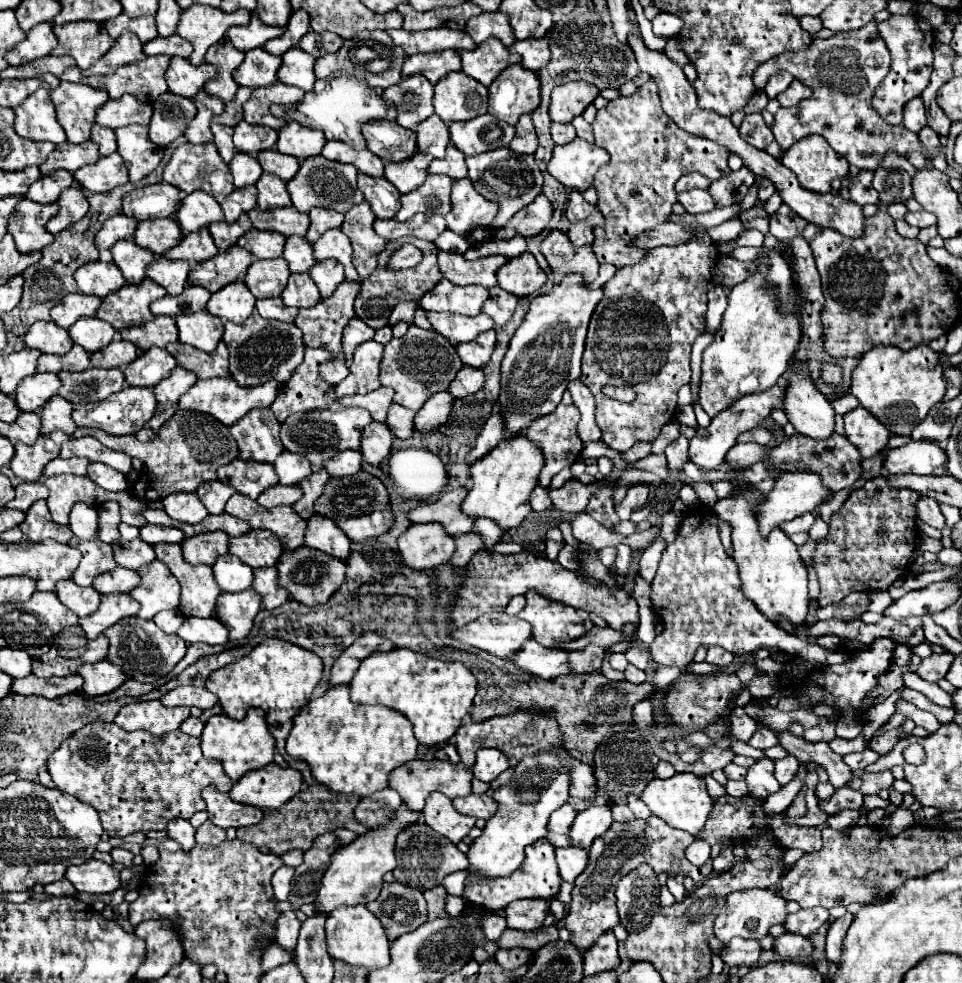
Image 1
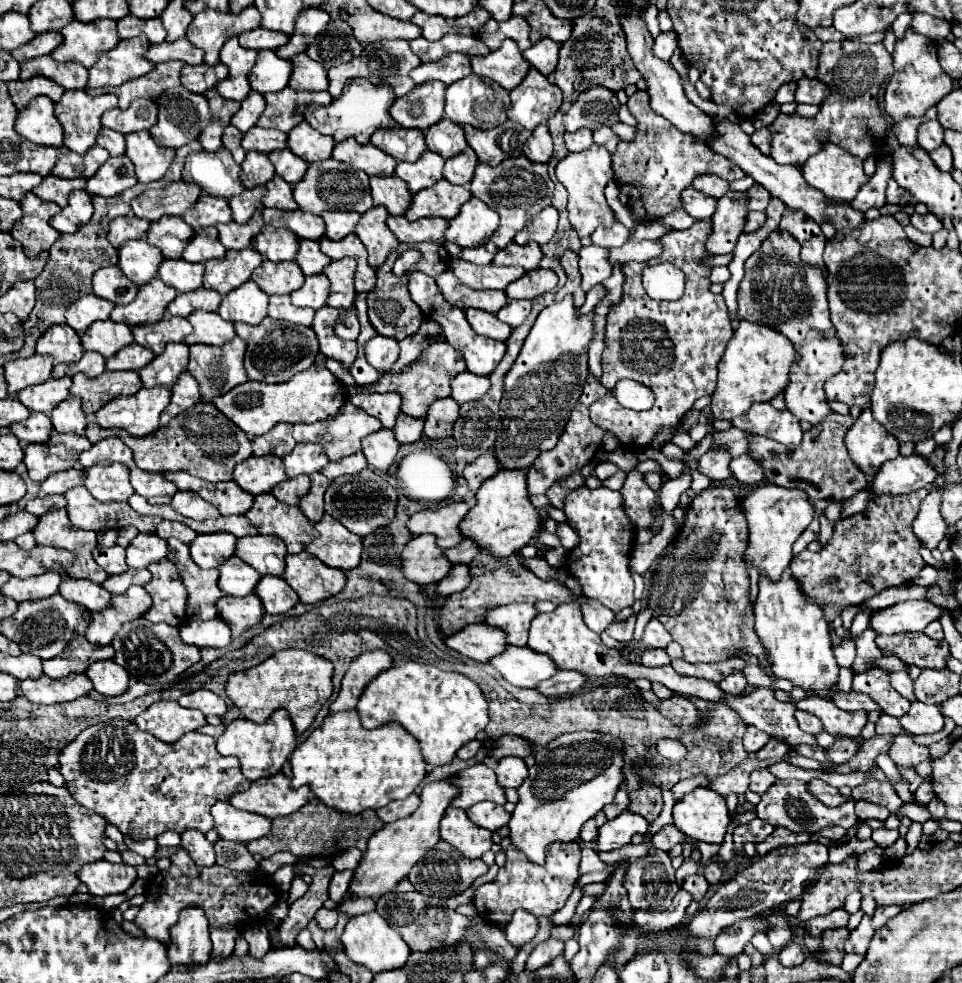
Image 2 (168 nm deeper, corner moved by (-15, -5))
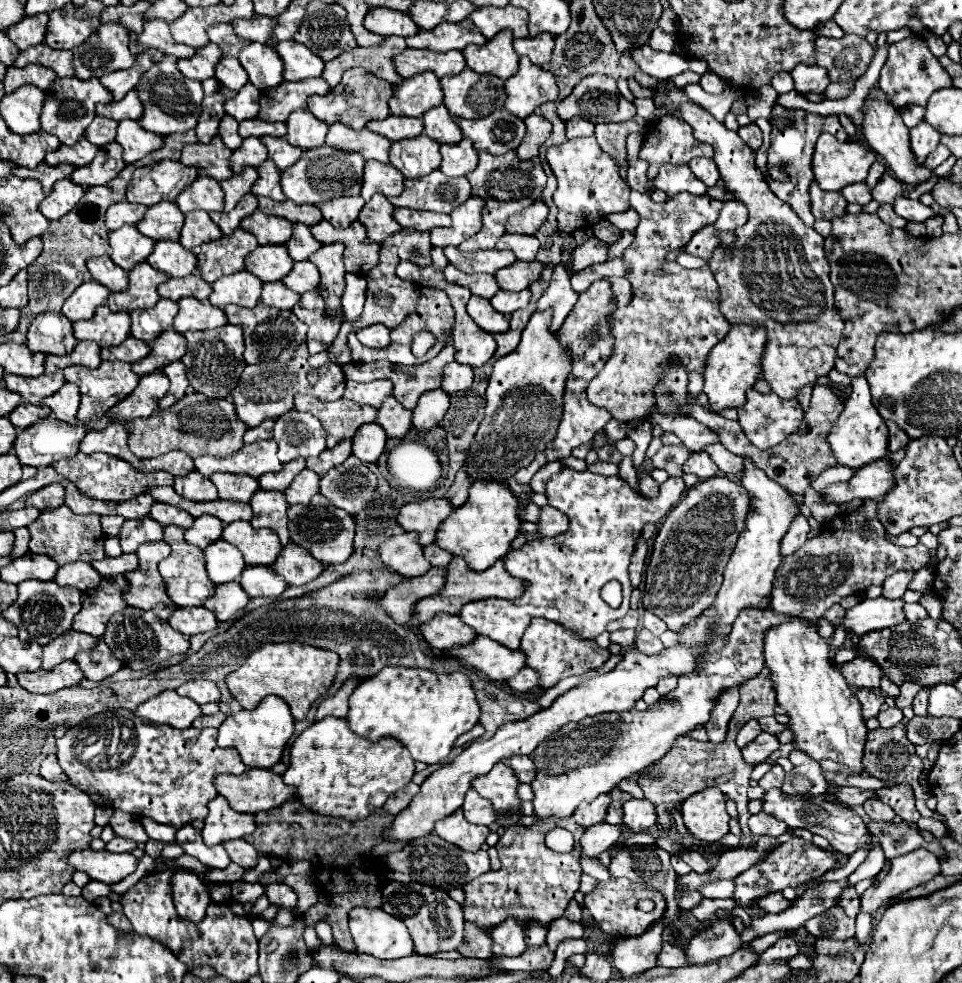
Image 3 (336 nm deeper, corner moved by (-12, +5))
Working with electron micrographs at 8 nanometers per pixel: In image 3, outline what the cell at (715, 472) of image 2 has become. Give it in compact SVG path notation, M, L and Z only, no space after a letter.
M698 451L692 453L684 463L684 473L696 473L700 479L708 479L718 473L718 467L714 465L714 461L708 457L706 451Z

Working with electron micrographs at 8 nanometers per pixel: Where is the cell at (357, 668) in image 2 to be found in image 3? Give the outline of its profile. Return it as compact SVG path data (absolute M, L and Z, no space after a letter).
M352 675L344 681L344 685L338 689L336 695L324 699L320 705L318 705L318 711L316 711L316 719L322 719L326 715L334 715L334 717L346 717L348 715L348 697L352 695L352 691L360 685L360 677Z

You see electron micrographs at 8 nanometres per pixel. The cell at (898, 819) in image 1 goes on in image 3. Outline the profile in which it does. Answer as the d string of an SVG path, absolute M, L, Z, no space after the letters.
M874 837L874 839L872 839L872 849L870 849L866 861L848 877L848 881L850 881L852 885L856 885L856 883L862 881L862 879L874 879L876 873L882 869L882 865L884 865L884 851L882 851L880 841Z

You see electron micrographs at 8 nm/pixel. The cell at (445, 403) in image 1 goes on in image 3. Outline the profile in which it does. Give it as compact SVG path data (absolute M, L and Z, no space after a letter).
M432 389L428 393L424 393L414 409L414 417L412 417L412 425L418 431L430 431L434 429L442 417L448 411L448 393L444 389Z

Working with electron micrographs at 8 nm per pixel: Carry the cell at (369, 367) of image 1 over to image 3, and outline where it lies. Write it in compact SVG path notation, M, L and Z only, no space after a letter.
M370 325L358 331L358 339L364 347L386 349L390 345L390 331L384 329L384 325Z

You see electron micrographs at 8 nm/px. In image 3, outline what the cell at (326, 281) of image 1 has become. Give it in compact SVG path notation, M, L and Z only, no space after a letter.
M332 243L332 245L322 245L312 257L310 261L318 267L320 271L320 285L318 285L318 293L324 297L326 301L326 313L332 319L334 311L342 309L342 295L344 295L344 261L342 261L342 253L344 253L344 245L342 243Z

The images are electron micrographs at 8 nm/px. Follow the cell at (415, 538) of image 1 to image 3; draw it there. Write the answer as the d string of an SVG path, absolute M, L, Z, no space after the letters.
M418 533L392 535L384 545L380 545L380 559L404 577L418 577L432 567L424 557L424 547L416 535Z

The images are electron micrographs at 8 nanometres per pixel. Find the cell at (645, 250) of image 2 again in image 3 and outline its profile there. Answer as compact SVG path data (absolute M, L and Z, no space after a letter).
M594 237L572 251L572 261L568 263L568 269L570 273L574 273L576 269L586 269L590 265L604 263L606 259L608 259L608 245Z

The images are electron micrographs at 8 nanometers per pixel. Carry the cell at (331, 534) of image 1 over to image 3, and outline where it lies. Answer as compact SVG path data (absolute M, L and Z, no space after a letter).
M316 493L308 505L290 505L288 509L288 529L290 539L296 545L304 545L320 563L336 565L344 563L352 555L352 541L354 541L354 519L352 515L344 513L342 509L328 503L326 497Z

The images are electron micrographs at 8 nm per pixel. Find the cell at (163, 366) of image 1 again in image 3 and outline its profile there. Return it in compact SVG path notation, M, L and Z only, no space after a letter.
M174 329L164 331L154 343L152 343L152 351L148 353L148 357L144 357L142 361L136 361L132 365L132 371L140 377L150 375L154 371L164 369L168 363L182 359L182 355L186 353L186 339L184 335L176 333Z

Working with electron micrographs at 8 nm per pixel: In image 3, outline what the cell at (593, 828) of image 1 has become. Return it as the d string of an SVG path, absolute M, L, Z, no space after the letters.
M630 799L624 803L624 815L622 815L622 827L632 831L632 833L640 833L646 831L648 827L652 827L656 823L656 809L650 801L638 801L638 799Z

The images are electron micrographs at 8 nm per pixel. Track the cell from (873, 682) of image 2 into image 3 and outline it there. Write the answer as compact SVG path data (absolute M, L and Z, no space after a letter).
M856 657L850 663L838 665L838 669L850 687L880 687L882 669L872 659Z

